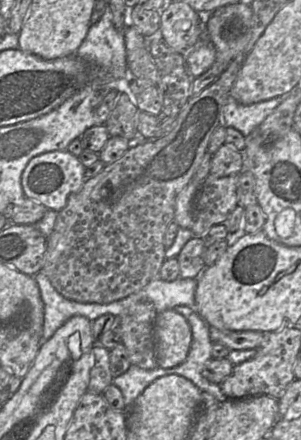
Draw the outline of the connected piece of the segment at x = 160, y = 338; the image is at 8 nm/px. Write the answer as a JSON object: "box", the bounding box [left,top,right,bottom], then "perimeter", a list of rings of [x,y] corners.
{"box":[154,309,191,367],"perimeter":[[[174,309],[158,313],[154,326],[154,344],[159,367],[180,365],[189,353],[191,341],[191,328],[184,316]]]}

